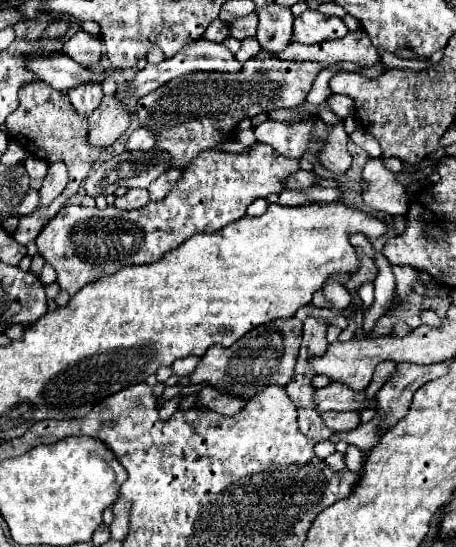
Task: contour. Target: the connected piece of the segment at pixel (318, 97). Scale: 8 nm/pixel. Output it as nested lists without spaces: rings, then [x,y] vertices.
[[[333,64],[333,66],[329,66],[329,68],[323,68],[323,72],[317,76],[317,80],[315,80],[315,86],[311,88],[311,94],[307,96],[307,102],[309,104],[323,104],[327,98],[329,98],[329,94],[331,94],[331,90],[329,90],[329,80],[333,78],[333,72],[335,72],[335,68],[337,68],[337,64]]]

